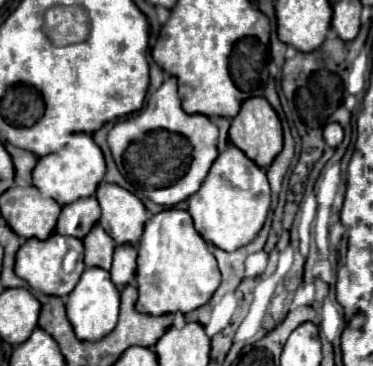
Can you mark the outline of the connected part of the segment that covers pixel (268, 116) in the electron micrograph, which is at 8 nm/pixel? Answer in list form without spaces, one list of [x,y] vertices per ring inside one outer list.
[[[262,96],[244,102],[240,114],[232,120],[228,136],[260,168],[268,168],[282,150],[282,126],[278,114]]]

